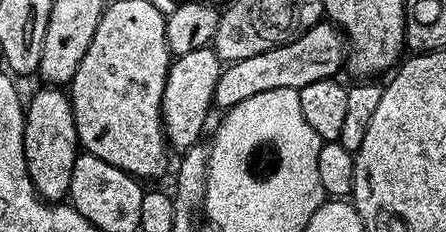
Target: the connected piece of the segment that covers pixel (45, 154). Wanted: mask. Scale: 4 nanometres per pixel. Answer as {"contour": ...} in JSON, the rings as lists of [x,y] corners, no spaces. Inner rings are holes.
{"contour":[[[44,86],[41,89],[41,92],[33,94],[32,101],[27,101],[24,109],[24,157],[28,163],[28,173],[32,179],[32,185],[36,187],[40,199],[45,202],[60,202],[67,197],[70,190],[70,174],[74,174],[74,162],[78,155],[72,101],[69,93],[59,87]]]}

